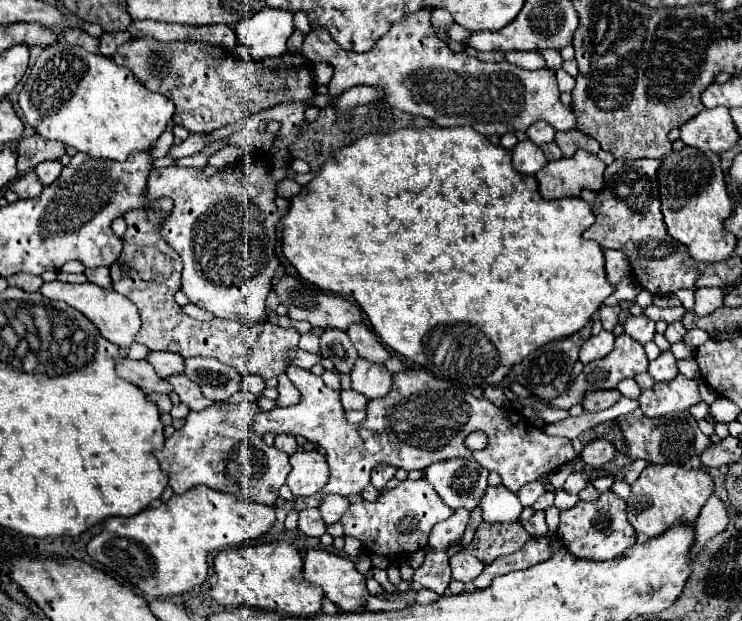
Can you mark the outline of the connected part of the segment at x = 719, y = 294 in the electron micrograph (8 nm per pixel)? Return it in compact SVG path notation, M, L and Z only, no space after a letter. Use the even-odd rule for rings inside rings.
M700 288L700 290L696 290L694 314L708 316L716 308L722 306L722 300L724 300L724 292L720 288Z

